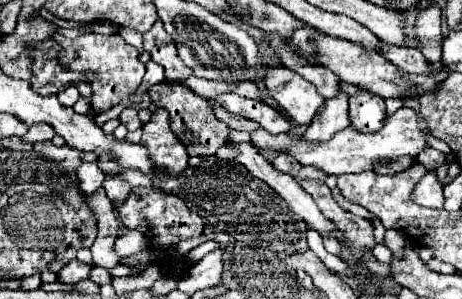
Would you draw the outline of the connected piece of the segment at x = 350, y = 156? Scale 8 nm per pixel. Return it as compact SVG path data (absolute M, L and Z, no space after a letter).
M401 107L393 115L387 115L385 125L375 131L375 133L361 133L355 131L351 125L345 127L343 131L337 131L329 141L325 143L311 143L305 141L301 135L291 135L291 133L281 133L281 135L271 135L263 129L257 129L251 133L251 143L257 149L271 149L277 153L287 153L291 155L299 165L311 165L317 167L329 175L341 175L341 173L359 173L367 171L373 165L377 165L383 157L393 157L393 155L409 155L417 157L421 149L427 145L425 137L417 125L415 111Z

